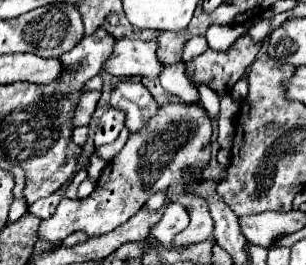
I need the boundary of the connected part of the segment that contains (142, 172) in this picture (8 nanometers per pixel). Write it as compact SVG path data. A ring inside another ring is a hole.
M199 103L161 105L161 113L149 121L149 127L145 127L141 133L131 133L127 145L109 161L101 181L96 183L95 191L83 201L61 199L57 215L41 221L37 237L53 245L73 231L85 231L89 237L101 237L115 227L121 227L155 191L167 191L173 187L175 193L183 193L181 173L185 169L193 169L193 173L201 175L203 165L209 161L209 143L211 121Z

